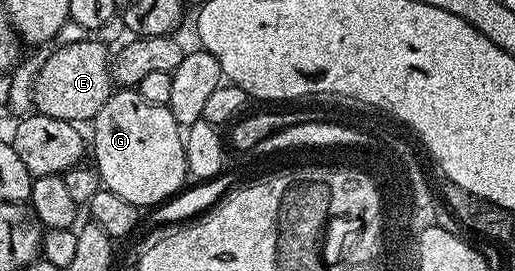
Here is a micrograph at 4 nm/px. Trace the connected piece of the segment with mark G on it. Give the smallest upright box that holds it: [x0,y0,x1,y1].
[91,90,187,210]

